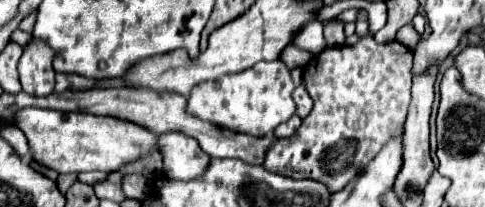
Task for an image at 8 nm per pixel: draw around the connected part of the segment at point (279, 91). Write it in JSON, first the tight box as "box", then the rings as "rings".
{"box":[187,61,295,137],"rings":[[[265,61],[253,65],[249,71],[237,75],[225,75],[221,79],[205,81],[193,87],[189,95],[187,111],[203,121],[211,121],[219,127],[227,127],[237,133],[253,137],[269,137],[279,123],[285,123],[295,113],[293,93],[295,85],[291,81],[289,67],[281,61]]]}

